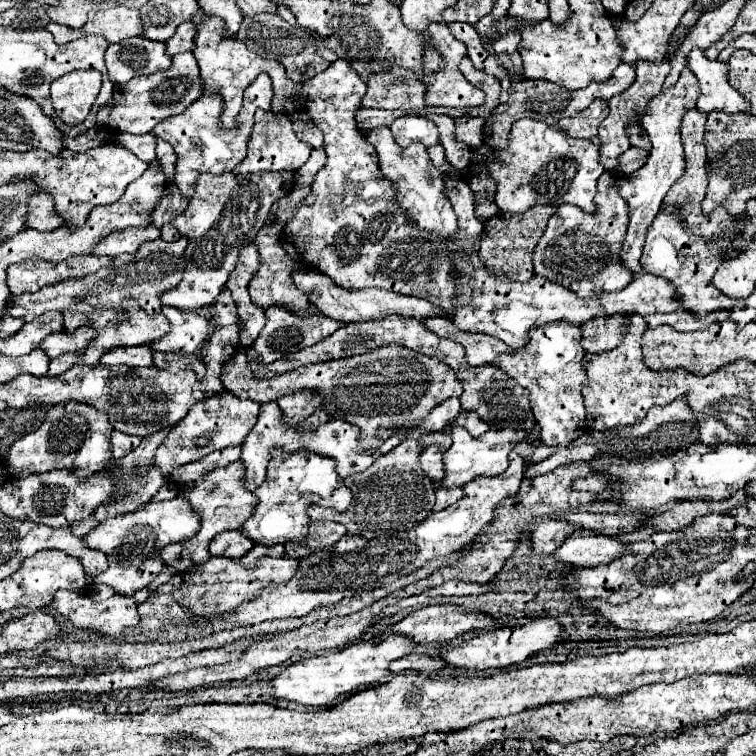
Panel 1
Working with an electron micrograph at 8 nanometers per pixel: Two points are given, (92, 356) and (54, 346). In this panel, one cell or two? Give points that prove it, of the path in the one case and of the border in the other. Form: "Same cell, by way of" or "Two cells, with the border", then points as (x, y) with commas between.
Two cells, with the border (51, 360), (66, 353), (85, 353), (85, 350), (97, 337), (97, 331), (90, 327)

